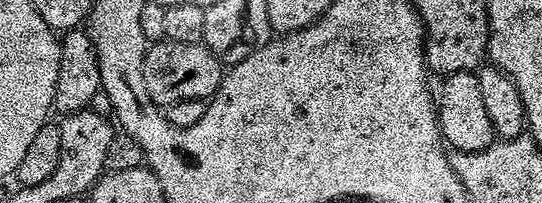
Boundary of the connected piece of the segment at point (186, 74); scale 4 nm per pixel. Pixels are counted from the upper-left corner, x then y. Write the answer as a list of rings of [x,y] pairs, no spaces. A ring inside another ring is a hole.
[[[165,40],[159,45],[150,45],[145,57],[141,58],[141,69],[143,85],[141,88],[144,90],[149,104],[159,107],[185,101],[206,101],[213,98],[224,80],[222,62],[216,60],[207,51],[205,44],[185,45]]]

